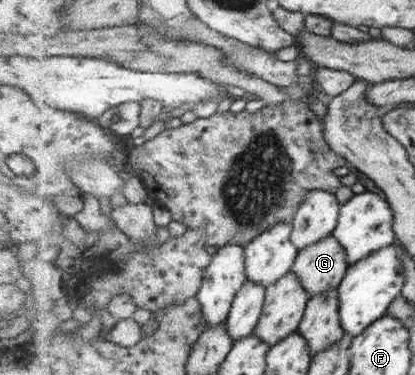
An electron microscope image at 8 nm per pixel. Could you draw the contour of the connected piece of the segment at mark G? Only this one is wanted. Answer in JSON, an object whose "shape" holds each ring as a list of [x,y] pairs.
{"shape":[[[333,235],[300,250],[292,267],[310,297],[322,291],[337,290],[348,271],[348,253]]]}

